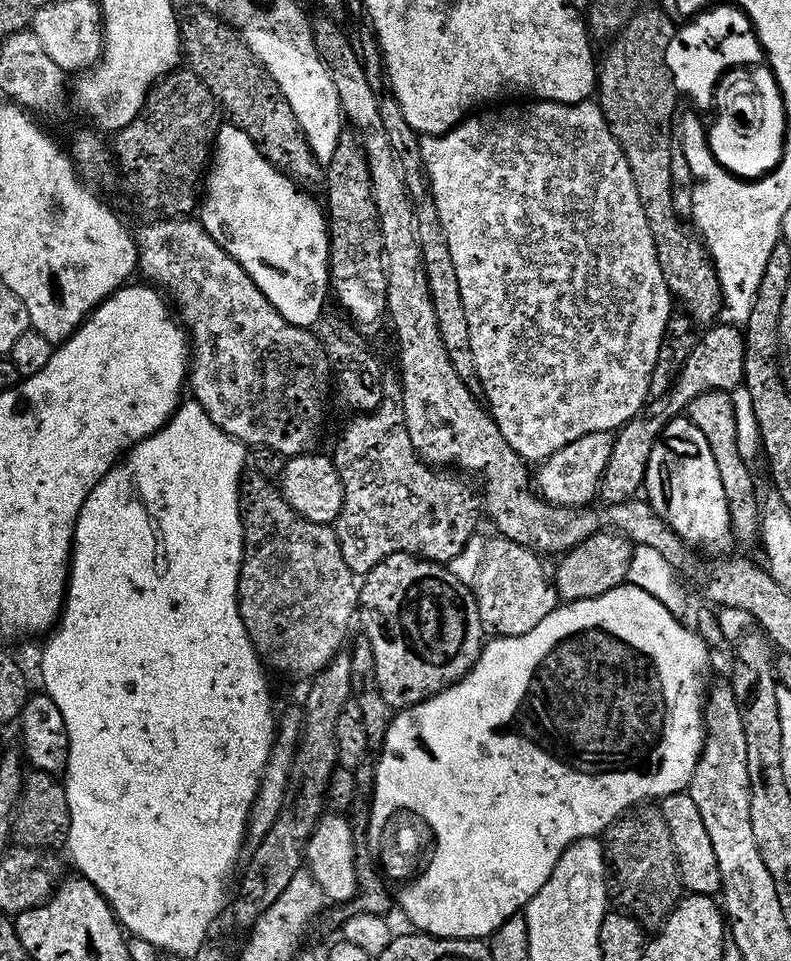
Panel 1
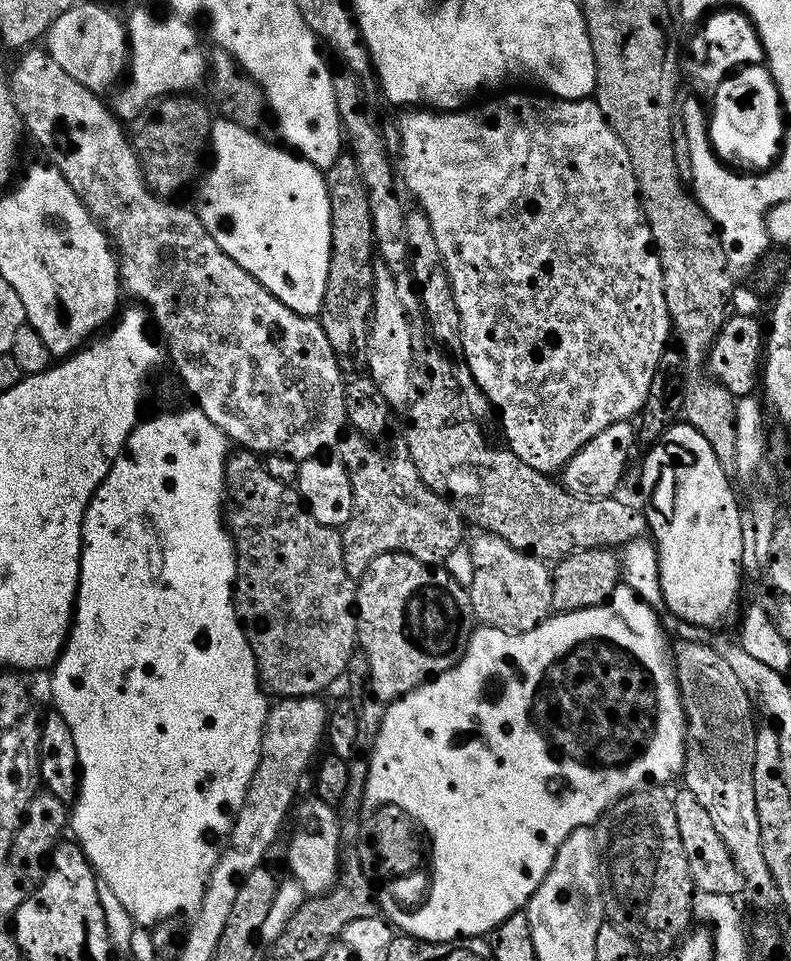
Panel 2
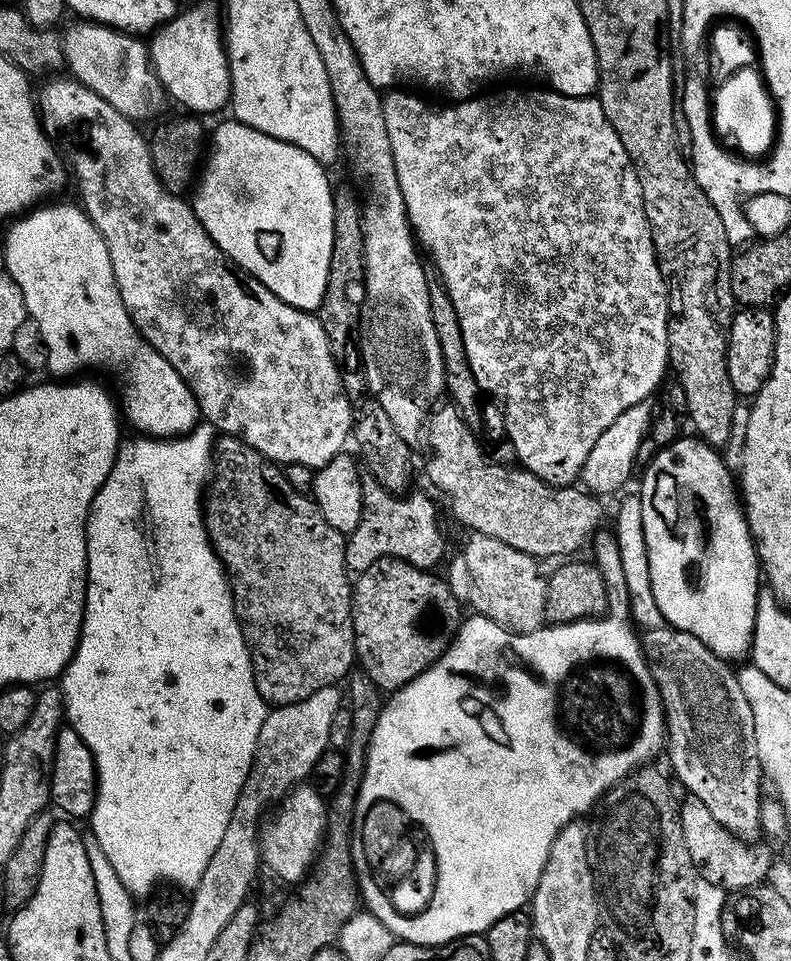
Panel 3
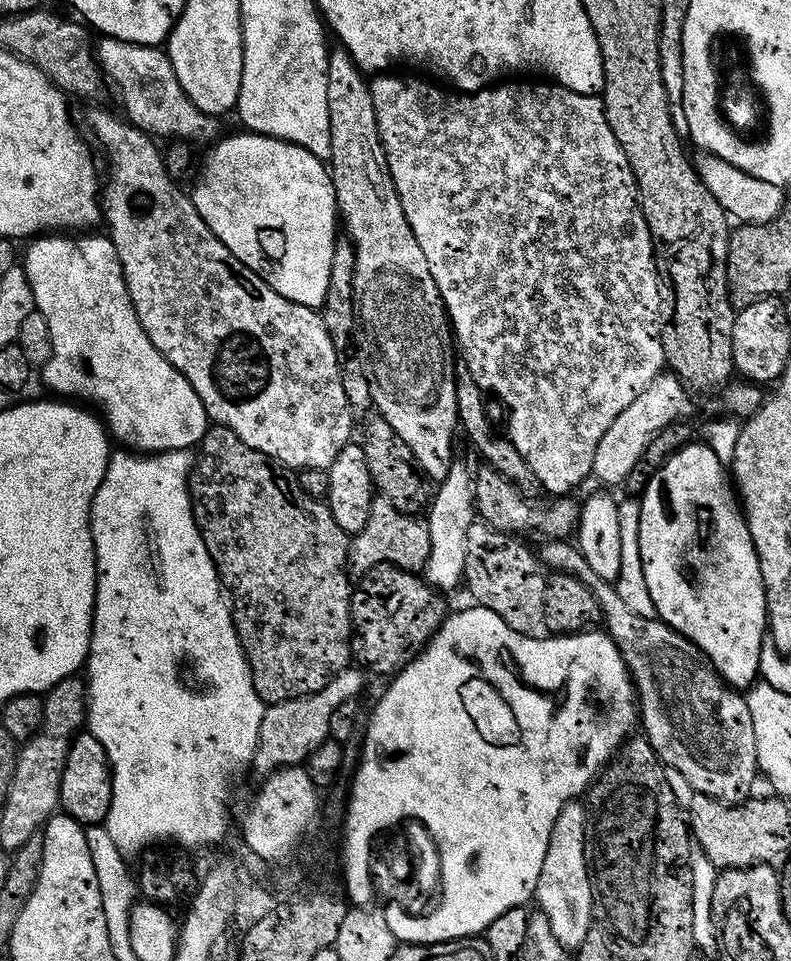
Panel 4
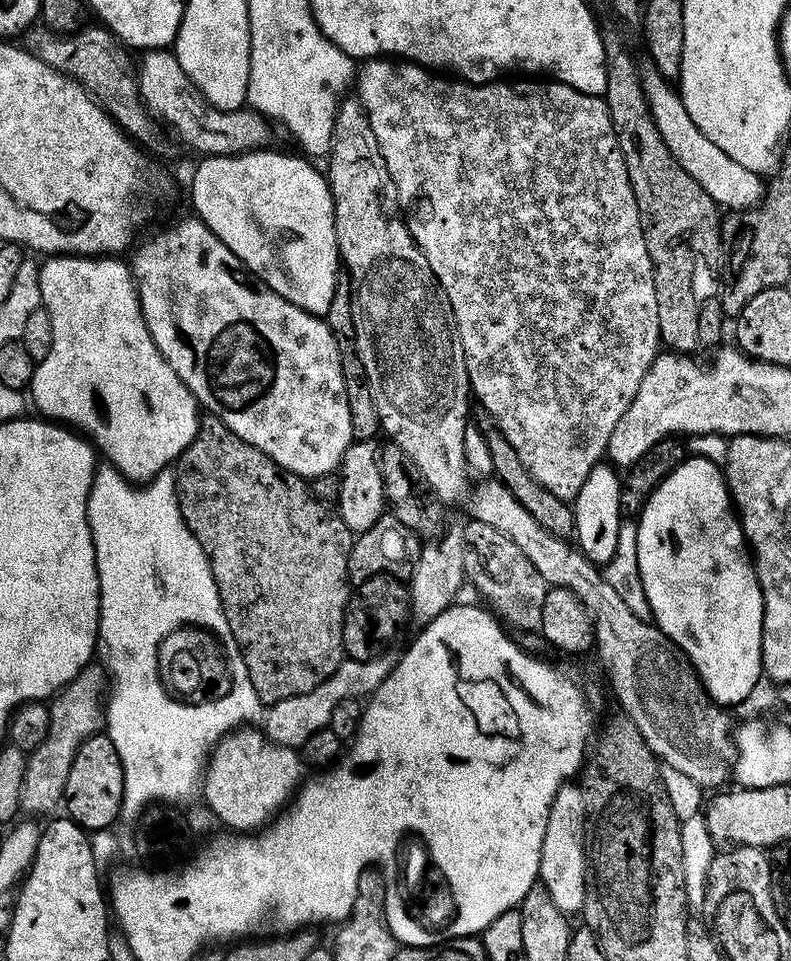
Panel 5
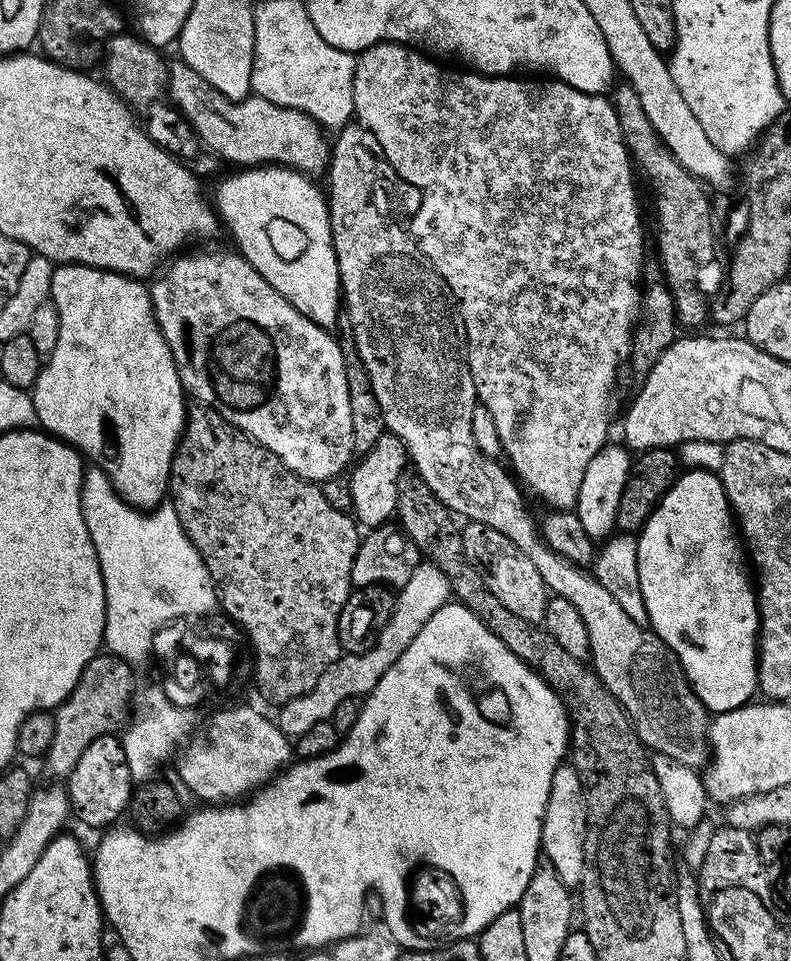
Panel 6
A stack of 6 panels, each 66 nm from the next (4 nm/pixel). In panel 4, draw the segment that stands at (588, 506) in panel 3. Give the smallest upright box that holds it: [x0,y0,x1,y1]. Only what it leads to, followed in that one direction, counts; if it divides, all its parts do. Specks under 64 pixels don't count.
[476,467,580,540]

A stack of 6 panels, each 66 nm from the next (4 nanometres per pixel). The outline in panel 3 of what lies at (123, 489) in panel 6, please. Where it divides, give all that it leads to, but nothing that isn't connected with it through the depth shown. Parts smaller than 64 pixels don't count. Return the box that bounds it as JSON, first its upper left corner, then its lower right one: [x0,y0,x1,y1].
[3,203,201,438]

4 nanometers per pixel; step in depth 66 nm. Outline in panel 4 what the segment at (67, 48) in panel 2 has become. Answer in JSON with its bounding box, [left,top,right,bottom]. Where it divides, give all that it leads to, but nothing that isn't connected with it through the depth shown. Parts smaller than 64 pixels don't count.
[94,38,222,142]

